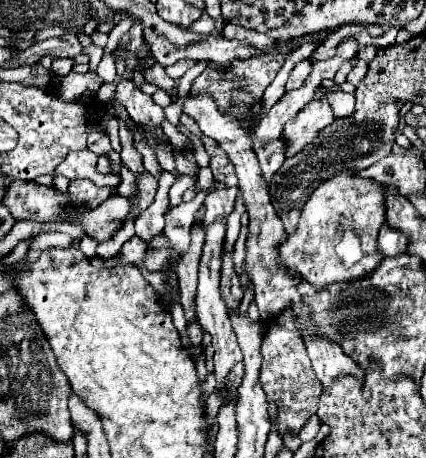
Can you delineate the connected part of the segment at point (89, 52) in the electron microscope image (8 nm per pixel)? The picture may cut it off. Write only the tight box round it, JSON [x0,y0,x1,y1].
[84,44,104,72]

